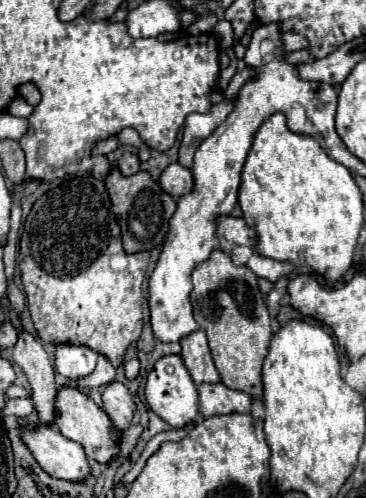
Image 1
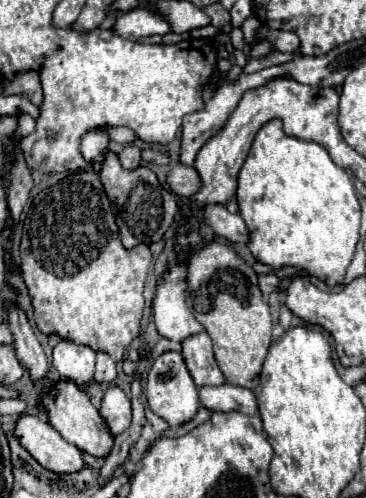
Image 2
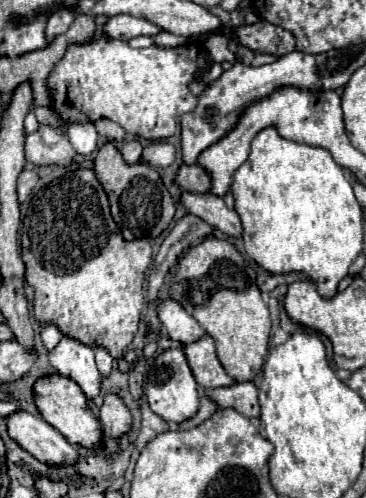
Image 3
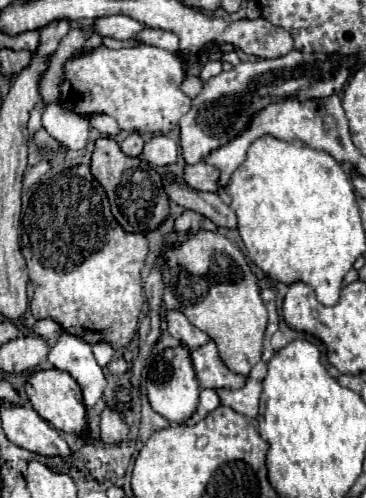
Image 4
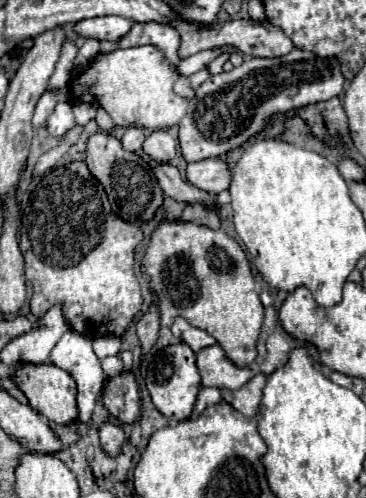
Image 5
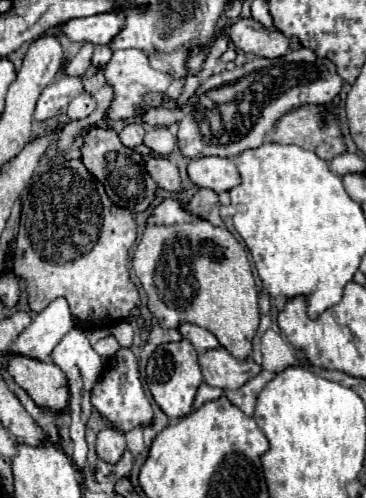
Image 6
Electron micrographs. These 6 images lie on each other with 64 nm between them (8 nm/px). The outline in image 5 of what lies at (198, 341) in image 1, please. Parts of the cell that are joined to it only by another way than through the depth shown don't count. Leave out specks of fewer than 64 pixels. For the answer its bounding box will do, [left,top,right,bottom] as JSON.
[196,344,256,390]

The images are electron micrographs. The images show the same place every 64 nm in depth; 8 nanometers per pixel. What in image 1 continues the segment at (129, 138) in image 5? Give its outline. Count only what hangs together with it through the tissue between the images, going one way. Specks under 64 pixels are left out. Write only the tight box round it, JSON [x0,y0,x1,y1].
[116,152,140,176]

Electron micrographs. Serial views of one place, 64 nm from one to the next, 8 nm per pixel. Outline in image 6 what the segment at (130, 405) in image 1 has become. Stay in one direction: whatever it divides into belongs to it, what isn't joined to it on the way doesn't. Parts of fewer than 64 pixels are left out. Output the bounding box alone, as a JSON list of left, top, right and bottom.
[96,428,126,464]

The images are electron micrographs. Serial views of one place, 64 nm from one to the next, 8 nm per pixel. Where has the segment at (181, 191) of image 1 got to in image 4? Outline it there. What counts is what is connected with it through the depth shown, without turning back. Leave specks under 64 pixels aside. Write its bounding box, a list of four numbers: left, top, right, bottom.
[184,162,220,192]

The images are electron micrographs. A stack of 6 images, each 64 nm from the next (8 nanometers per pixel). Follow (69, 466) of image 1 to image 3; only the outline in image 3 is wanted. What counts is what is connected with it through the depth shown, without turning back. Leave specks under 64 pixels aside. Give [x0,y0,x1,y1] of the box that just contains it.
[6,410,78,464]

